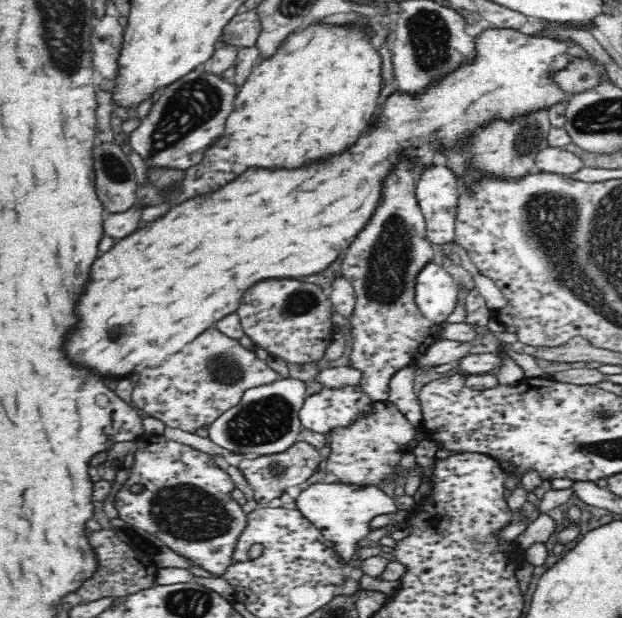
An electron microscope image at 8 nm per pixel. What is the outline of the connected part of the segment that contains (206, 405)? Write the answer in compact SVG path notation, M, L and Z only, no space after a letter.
M215 327L207 329L193 343L187 344L180 352L174 353L156 368L145 368L139 381L133 383L133 401L137 407L151 417L156 417L167 427L179 428L195 434L197 429L212 424L223 413L241 403L244 393L251 388L269 385L281 379L281 375L260 359L255 351L245 348L237 339L229 338Z

